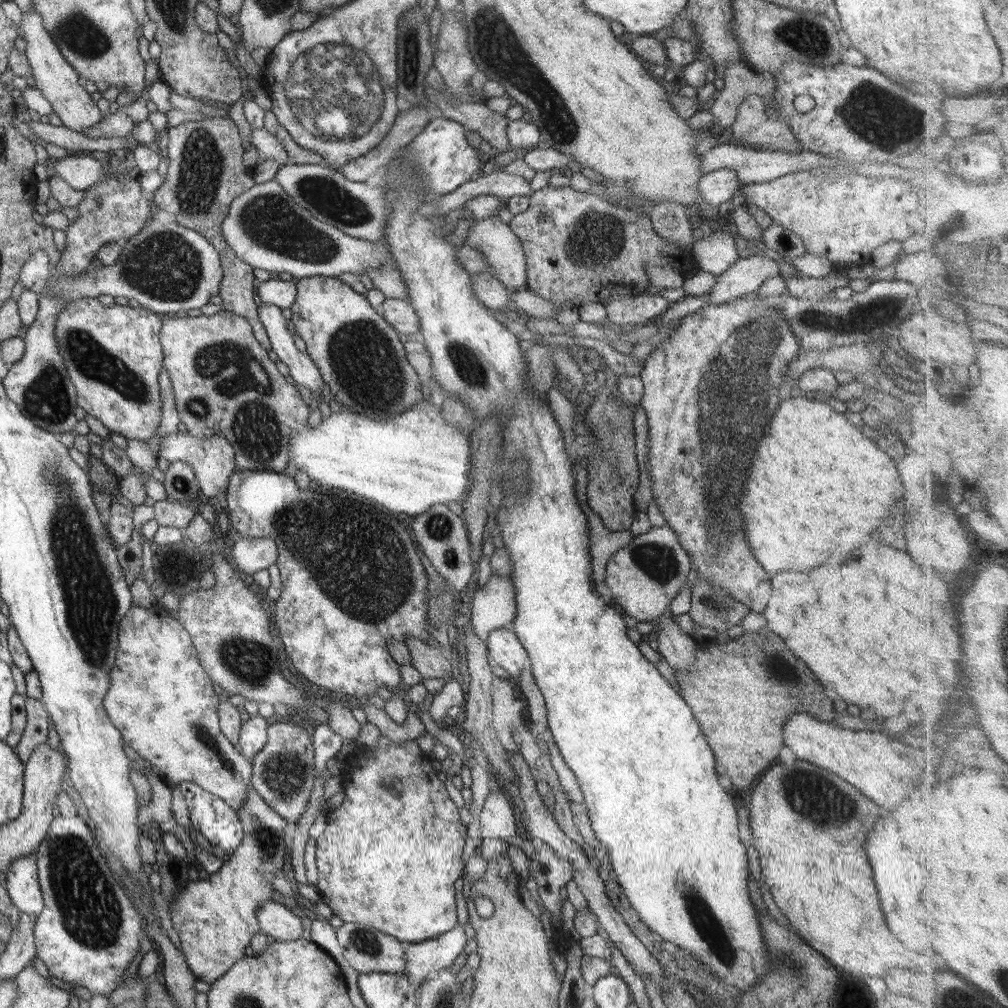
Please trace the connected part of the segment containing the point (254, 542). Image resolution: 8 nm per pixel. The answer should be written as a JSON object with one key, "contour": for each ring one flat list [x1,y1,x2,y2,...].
{"contour":[[238,539,231,546,231,562,244,577,267,568,277,559,277,547,269,539]]}

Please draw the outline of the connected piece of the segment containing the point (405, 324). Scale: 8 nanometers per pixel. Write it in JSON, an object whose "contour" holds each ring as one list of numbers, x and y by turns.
{"contour":[[385,298,379,313,400,335,418,331,417,315,405,299]]}

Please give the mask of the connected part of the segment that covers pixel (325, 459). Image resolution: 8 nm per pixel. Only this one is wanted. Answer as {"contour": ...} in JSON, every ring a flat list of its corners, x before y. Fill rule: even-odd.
{"contour":[[422,398,422,401,419,404,411,407,411,410,407,410,405,414,401,414,401,416,395,416,395,418,391,418,391,420,387,420,387,422,381,422,381,420,367,420,367,418,363,418,363,416,355,416,355,414,351,414,351,412,341,412,341,414,332,413,327,419,322,419,321,422,316,427,307,427,305,425,303,428,296,430,296,432,292,432,293,438,289,440,289,448,291,448,291,452,293,452,293,456,290,456,289,460,293,460,295,466,299,470,303,470,306,472,307,476,309,476,309,481,319,482,319,484,325,484,325,486,331,486,331,488,341,488,341,490,349,490,349,492,353,492,353,494,357,494,357,496,363,496,363,498,367,498,367,500,371,500,371,502,377,502,377,504,381,504,383,508,387,508,387,510,391,510,391,512,403,512,403,514,409,514,409,516,415,516,415,514,423,514,429,509,429,506,433,506,433,504,443,504,443,506,448,506,451,503,457,504,457,502,461,502,461,500,465,500,465,496,467,496,467,484,465,484,465,470,469,470,469,452,467,452,467,442,469,438,469,434,467,438,458,428,449,428,450,424,445,424,443,417,441,416,440,409,436,409,433,407,430,401,425,401]]}

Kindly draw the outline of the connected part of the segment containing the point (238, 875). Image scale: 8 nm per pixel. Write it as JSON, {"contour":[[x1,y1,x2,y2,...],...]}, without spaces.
{"contour":[[251,785,246,788,245,798,236,810,236,815,242,828,242,837,237,848,232,850,221,868,218,868,217,872,211,873,207,880,191,881,188,879,185,888,174,896,168,910,172,927,179,937,180,951,189,972,196,981,201,980,209,985,227,973,235,962,246,957,245,946,249,946,253,936,261,932,256,912,262,902,272,898,275,891,272,880,274,874,283,868,283,858,285,858,285,850,287,850,287,842,283,837,285,820,263,802]]}

